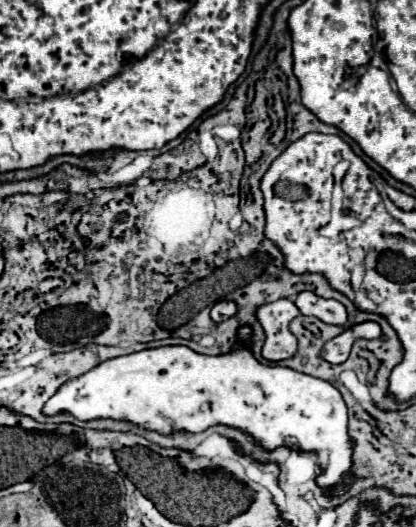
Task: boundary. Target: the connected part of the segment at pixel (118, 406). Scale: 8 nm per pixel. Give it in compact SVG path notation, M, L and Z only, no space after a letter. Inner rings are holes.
M170 345L108 359L60 385L60 389L42 407L42 413L46 417L72 413L78 421L128 421L140 429L156 431L160 435L172 435L176 431L200 433L214 425L226 425L252 435L254 441L266 451L278 449L290 435L296 437L300 451L328 451L328 465L316 477L316 485L328 497L342 497L350 489L350 483L344 485L344 475L352 469L354 443L348 435L348 409L340 391L328 381L292 369L262 365L252 357L252 353L248 353L248 349L236 349L236 353L228 353L228 357L206 357L188 347Z

